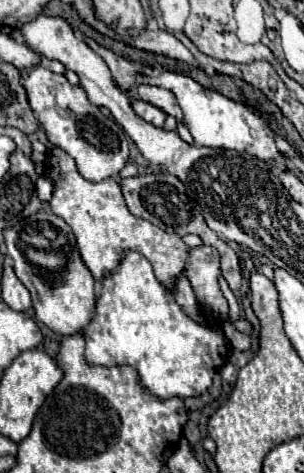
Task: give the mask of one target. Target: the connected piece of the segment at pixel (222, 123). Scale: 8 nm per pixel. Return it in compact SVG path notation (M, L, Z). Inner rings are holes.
M163 71L161 75L145 73L143 81L149 85L171 89L175 93L175 97L183 109L183 119L185 119L187 127L191 129L191 135L197 145L205 145L205 147L213 147L213 149L233 149L239 153L245 151L253 157L263 159L265 163L269 163L271 167L275 167L279 171L287 171L287 159L277 149L275 137L271 135L271 127L269 127L267 119L261 113L257 113L255 107L241 103L241 101L233 101L211 87L203 87L193 77L183 75L183 73L171 73L171 71Z

